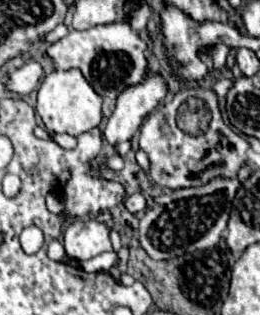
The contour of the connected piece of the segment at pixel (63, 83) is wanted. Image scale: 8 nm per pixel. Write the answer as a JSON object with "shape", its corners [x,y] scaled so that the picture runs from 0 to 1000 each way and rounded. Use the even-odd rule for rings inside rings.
{"shape":[[[304,219],[265,225],[204,225],[188,232],[142,295],[142,365],[165,378],[173,410],[188,422],[258,422],[281,435],[304,435],[327,416],[350,416],[358,403],[381,403],[388,390],[388,327],[396,314],[358,289],[358,276],[335,263],[335,251],[312,238]]]}

